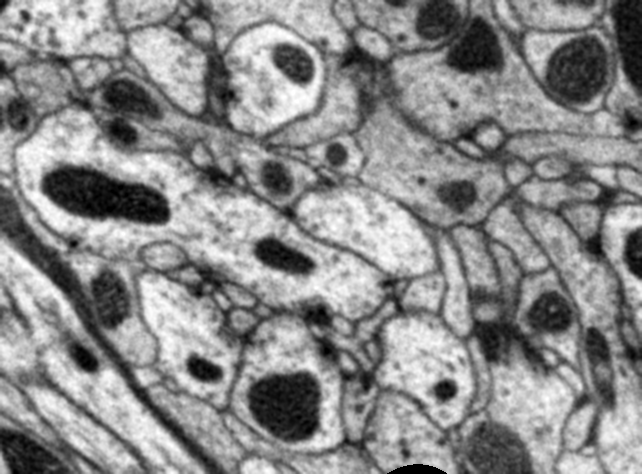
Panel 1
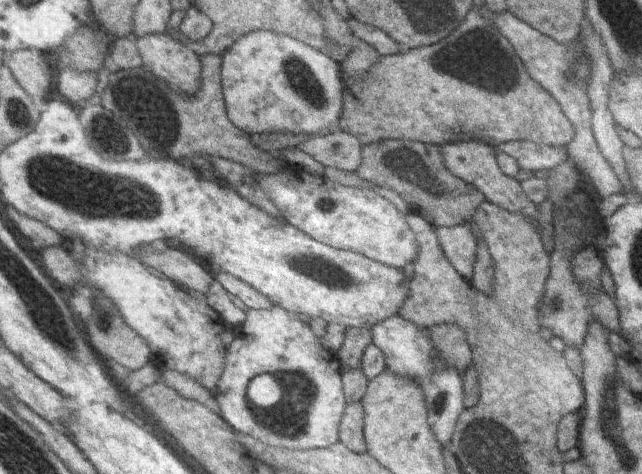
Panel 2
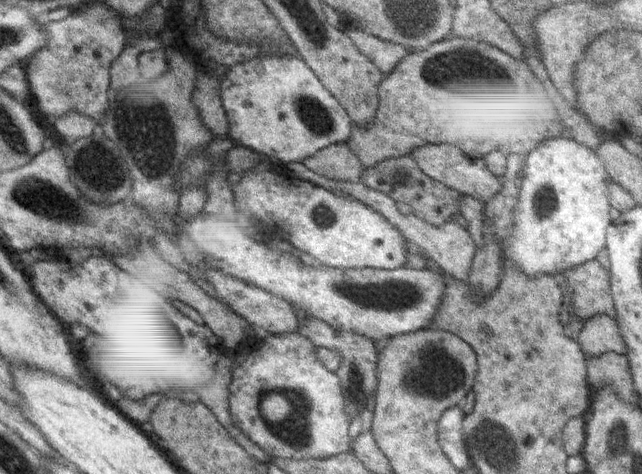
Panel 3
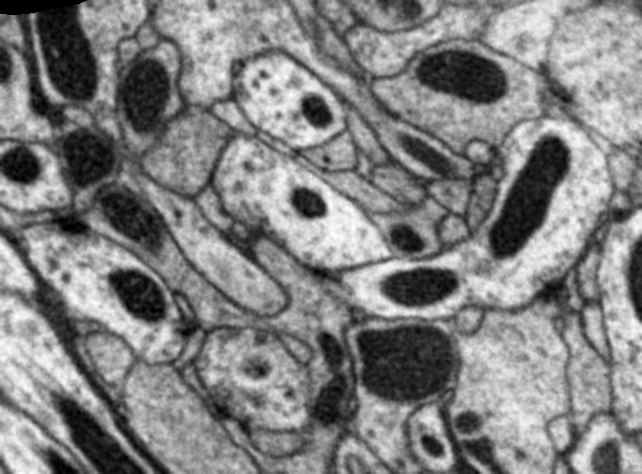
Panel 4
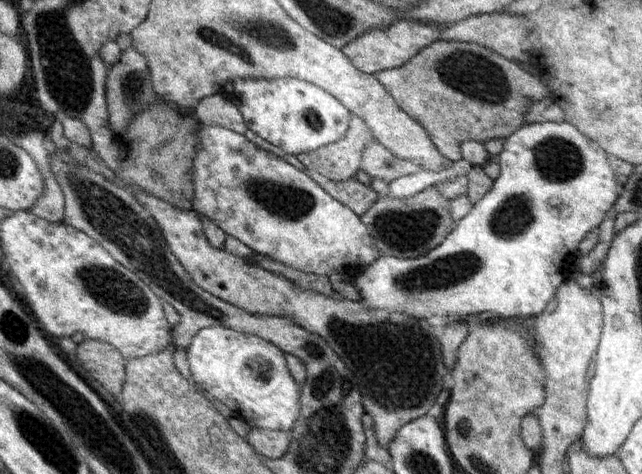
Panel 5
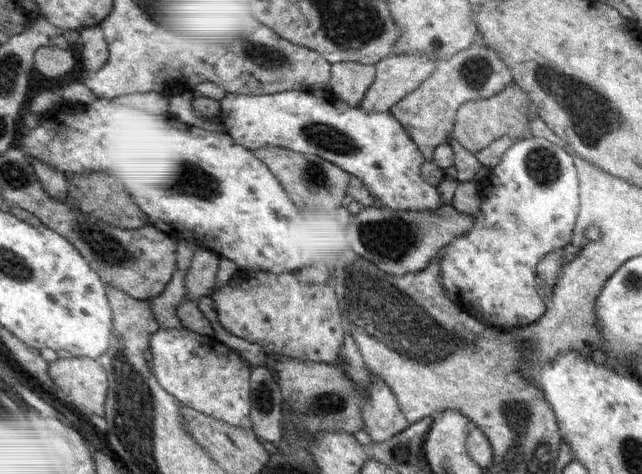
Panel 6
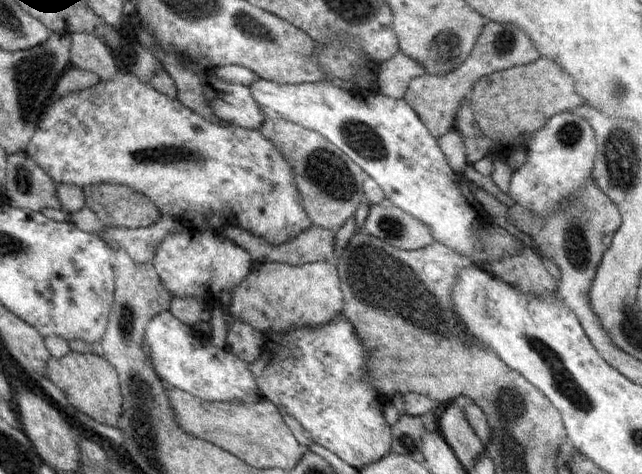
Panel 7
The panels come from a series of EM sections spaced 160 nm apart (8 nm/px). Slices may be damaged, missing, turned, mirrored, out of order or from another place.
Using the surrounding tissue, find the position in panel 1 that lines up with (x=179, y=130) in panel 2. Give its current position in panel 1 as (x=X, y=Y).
(x=179, y=130)

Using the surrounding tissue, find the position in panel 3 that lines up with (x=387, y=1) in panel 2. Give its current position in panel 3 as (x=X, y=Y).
(x=379, y=11)

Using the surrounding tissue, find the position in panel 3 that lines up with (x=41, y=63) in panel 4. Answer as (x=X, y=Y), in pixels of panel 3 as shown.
(x=30, y=92)

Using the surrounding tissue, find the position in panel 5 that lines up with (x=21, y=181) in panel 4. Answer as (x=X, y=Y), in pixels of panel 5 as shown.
(x=16, y=181)

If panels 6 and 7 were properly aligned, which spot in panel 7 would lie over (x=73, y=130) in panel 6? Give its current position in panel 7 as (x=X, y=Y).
(x=99, y=120)

